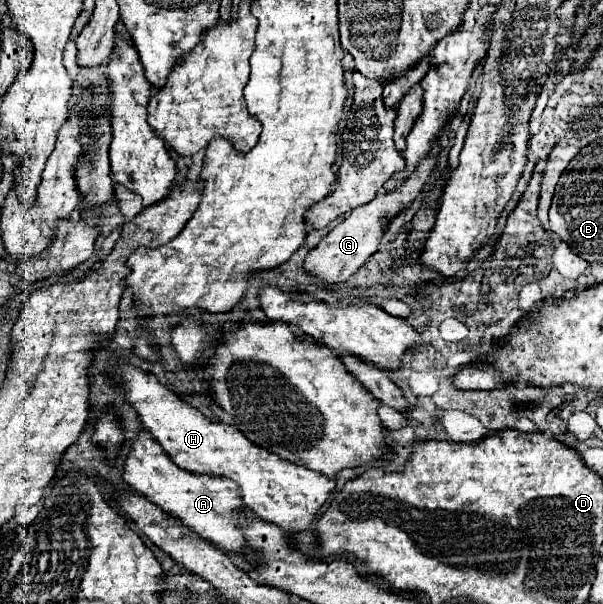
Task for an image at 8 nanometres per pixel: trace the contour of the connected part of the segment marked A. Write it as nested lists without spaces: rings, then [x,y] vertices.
[[[139,428],[135,438],[129,442],[129,456],[123,466],[123,480],[135,490],[145,494],[153,504],[163,508],[167,514],[177,516],[183,524],[199,534],[203,540],[227,550],[227,552],[245,552],[245,540],[237,526],[237,512],[243,508],[241,492],[237,484],[223,476],[211,474],[193,474],[181,470],[169,454],[157,444],[147,428]]]

